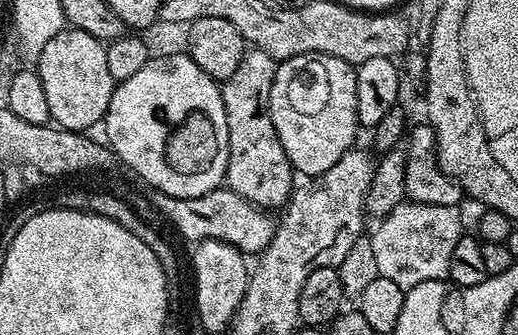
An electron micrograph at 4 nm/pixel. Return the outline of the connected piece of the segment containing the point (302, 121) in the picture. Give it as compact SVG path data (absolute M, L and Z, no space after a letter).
M306 54L283 58L277 63L272 92L270 93L270 115L276 124L276 136L288 156L291 167L299 175L313 176L328 172L340 156L344 156L355 145L354 137L360 133L356 116L356 76L355 67L344 60L327 54Z

